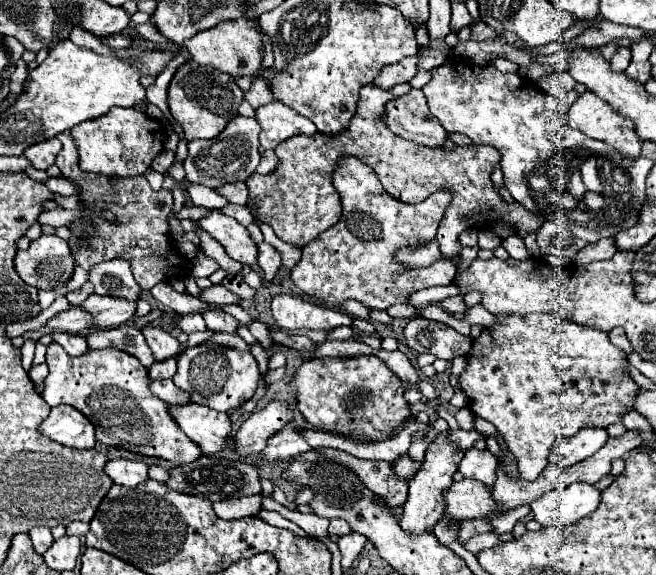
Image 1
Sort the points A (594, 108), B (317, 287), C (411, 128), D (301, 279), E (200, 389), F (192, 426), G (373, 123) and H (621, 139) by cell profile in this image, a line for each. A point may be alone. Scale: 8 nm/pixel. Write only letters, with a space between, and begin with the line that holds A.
A H
B D
C
E
F
G

